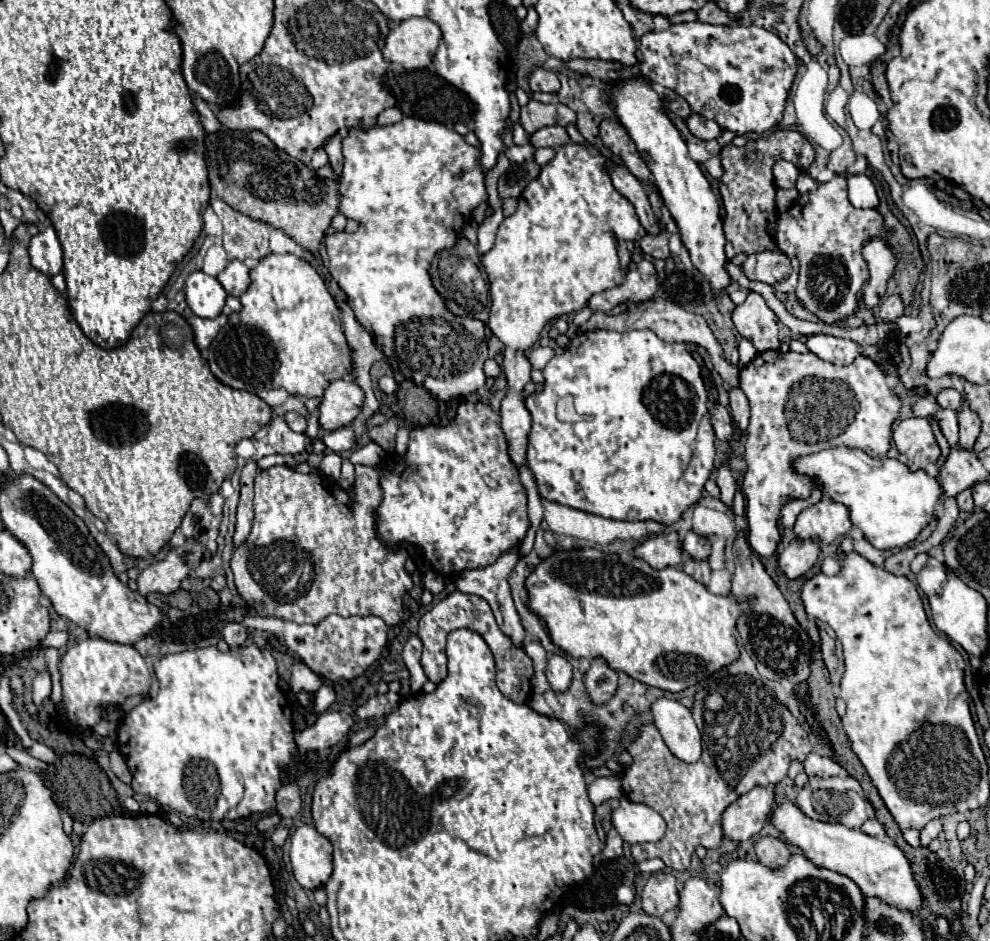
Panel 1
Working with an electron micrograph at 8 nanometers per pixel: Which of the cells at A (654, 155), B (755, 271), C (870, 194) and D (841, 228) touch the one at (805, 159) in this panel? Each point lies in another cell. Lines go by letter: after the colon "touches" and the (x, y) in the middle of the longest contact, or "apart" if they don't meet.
A: touches (725, 240)
B: touches (762, 250)
C: apart
D: touches (775, 232)

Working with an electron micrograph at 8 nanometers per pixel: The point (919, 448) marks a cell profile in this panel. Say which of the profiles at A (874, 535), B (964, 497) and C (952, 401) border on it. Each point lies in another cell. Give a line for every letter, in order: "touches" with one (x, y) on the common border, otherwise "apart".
A: touches (911, 468)
B: apart
C: apart

